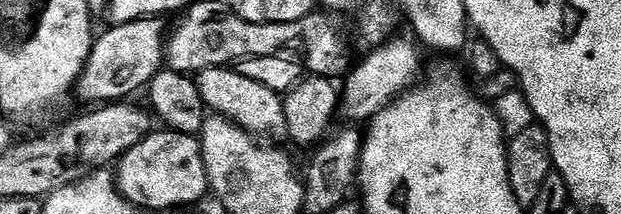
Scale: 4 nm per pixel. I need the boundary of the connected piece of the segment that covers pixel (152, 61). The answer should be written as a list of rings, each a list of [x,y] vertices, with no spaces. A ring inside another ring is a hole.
[[[147,17],[134,23],[112,25],[104,34],[95,38],[92,53],[84,62],[78,82],[78,93],[84,101],[92,103],[120,103],[131,93],[147,87],[155,73],[166,61],[166,28],[163,20]]]

